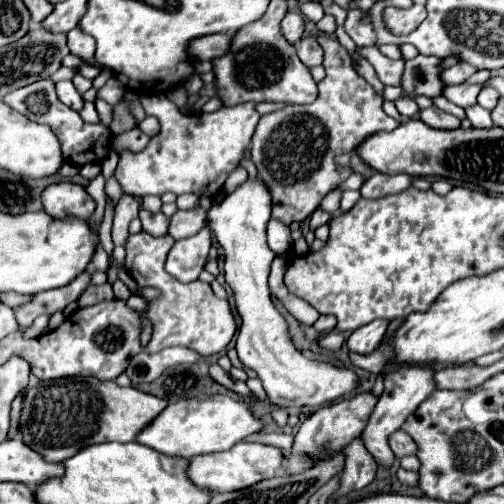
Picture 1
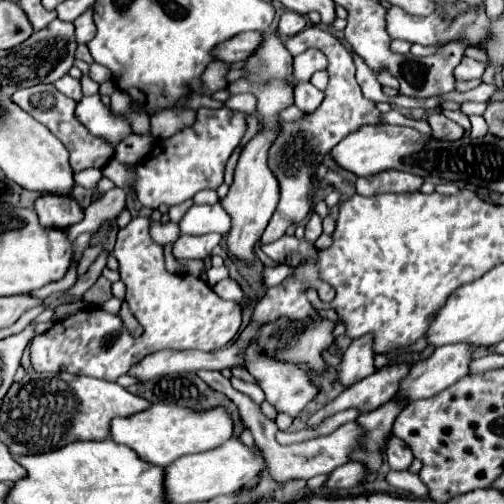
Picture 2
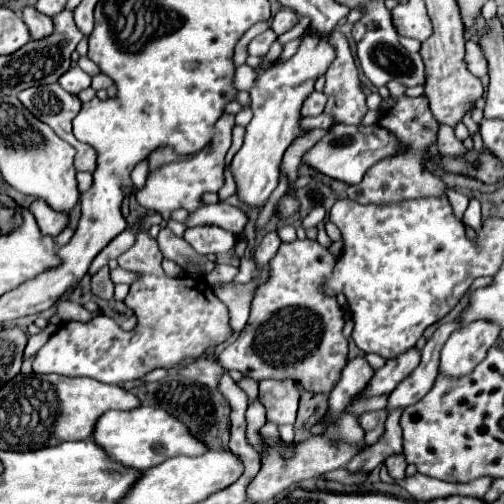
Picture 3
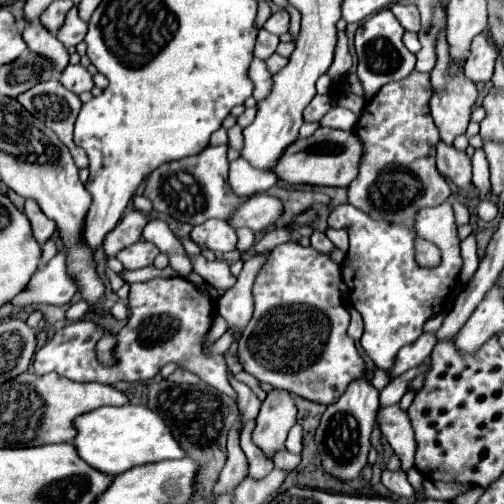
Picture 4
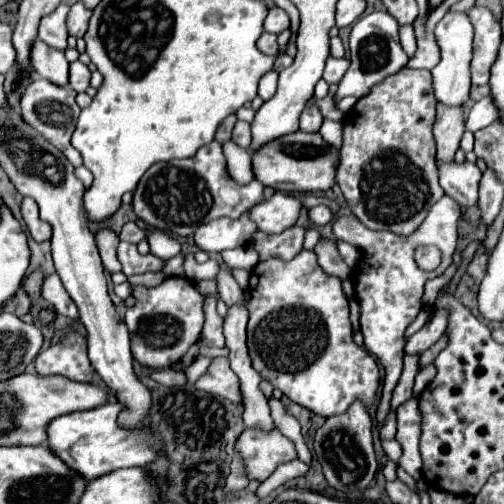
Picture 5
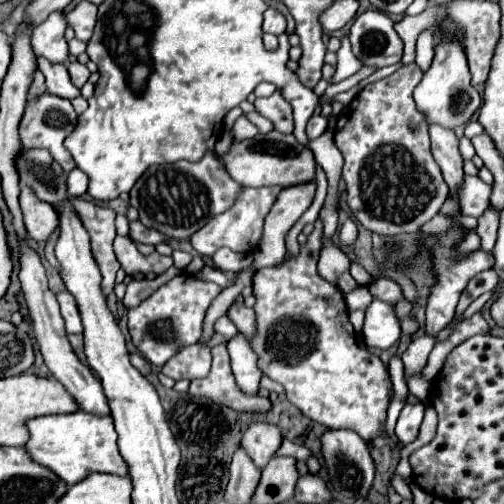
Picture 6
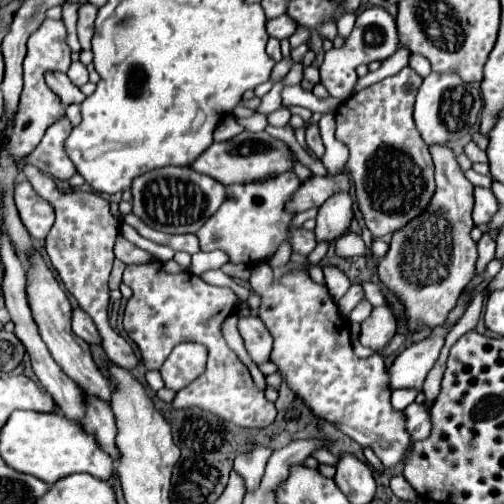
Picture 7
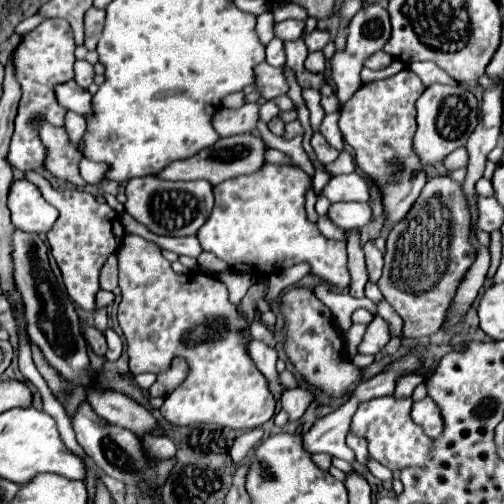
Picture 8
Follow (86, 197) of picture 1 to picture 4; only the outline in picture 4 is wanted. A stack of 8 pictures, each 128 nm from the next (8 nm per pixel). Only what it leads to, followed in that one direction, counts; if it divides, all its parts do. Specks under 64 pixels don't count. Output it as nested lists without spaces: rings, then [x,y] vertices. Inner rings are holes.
[[[26,200],[26,208],[24,214],[28,216],[30,224],[32,224],[32,232],[36,236],[36,240],[40,240],[40,244],[44,244],[56,230],[56,224],[44,216],[44,212],[40,212],[40,206],[36,204],[36,200]]]

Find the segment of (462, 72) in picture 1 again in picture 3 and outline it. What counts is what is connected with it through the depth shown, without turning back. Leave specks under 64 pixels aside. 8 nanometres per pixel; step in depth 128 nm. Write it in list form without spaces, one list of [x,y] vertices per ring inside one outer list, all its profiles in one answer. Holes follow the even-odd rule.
[[[468,42],[466,44],[466,56],[464,56],[466,68],[476,76],[482,78],[488,74],[488,64],[484,60],[484,54],[480,52],[480,46],[476,42]]]

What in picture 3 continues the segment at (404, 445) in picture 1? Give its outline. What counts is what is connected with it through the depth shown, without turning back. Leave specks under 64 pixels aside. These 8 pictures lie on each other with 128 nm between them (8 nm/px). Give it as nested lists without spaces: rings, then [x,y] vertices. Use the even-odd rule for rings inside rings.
[[[392,454],[392,456],[386,458],[384,464],[386,464],[386,468],[388,468],[388,472],[390,472],[392,478],[396,478],[396,480],[404,478],[404,470],[406,470],[406,466],[408,466],[404,454]]]

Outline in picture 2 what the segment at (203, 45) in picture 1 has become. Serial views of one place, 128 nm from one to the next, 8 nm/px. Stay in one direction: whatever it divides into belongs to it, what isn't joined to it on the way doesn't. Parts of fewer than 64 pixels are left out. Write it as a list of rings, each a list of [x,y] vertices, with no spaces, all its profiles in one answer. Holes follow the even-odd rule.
[[[240,32],[240,34],[224,40],[222,44],[218,44],[212,50],[212,56],[226,64],[234,64],[234,62],[246,60],[248,54],[252,54],[258,48],[260,40],[262,40],[260,32]]]

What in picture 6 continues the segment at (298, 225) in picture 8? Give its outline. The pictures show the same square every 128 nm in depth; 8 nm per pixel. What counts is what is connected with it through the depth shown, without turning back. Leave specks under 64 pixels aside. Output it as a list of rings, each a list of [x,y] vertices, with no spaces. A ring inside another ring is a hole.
[[[266,186],[266,188],[244,188],[244,192],[240,194],[240,200],[236,200],[236,204],[220,214],[220,216],[214,216],[204,228],[200,228],[192,238],[192,246],[198,254],[202,256],[212,256],[218,248],[222,246],[228,246],[232,248],[234,252],[246,252],[248,244],[254,248],[258,242],[260,242],[260,236],[262,236],[262,226],[264,226],[264,216],[268,214],[270,206],[274,204],[276,196],[278,196],[280,188],[276,186]]]

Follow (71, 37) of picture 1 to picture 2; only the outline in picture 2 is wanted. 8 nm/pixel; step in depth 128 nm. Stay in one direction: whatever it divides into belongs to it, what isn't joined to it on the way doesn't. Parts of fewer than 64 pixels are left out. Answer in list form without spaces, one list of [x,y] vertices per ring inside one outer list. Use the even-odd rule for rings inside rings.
[[[92,8],[80,16],[80,20],[74,20],[74,28],[76,28],[76,42],[78,44],[88,44],[94,34],[96,34],[96,26],[92,24]]]

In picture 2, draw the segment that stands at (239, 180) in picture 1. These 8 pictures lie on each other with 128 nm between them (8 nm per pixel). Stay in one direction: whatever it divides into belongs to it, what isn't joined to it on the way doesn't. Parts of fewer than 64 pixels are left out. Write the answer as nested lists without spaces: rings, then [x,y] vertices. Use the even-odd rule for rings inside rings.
[[[238,146],[234,150],[234,154],[231,154],[230,158],[228,159],[224,172],[224,183],[226,183],[229,186],[233,182],[234,170],[238,162],[239,156],[240,156],[240,147]]]

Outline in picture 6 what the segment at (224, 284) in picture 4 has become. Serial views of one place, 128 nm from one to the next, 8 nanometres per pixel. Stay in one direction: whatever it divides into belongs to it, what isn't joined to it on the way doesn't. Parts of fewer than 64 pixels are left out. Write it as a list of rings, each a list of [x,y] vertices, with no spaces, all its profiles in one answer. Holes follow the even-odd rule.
[[[232,304],[228,308],[228,318],[236,324],[236,328],[240,332],[244,332],[248,336],[248,340],[252,338],[254,332],[254,310],[244,306],[244,304]]]

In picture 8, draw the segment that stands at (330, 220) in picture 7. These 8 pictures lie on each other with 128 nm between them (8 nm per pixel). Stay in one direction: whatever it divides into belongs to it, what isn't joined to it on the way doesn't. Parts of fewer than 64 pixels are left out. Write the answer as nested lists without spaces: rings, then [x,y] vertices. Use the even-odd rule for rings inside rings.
[[[334,202],[334,204],[330,204],[326,216],[340,230],[348,232],[352,228],[364,226],[370,220],[372,210],[368,210],[368,206],[364,202]]]

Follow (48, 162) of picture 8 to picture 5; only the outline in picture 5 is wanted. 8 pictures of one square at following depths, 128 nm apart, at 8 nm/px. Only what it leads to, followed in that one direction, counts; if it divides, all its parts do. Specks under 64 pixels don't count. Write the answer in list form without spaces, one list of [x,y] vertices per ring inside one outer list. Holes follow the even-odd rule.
[[[44,78],[34,80],[22,94],[20,98],[20,108],[22,108],[22,116],[28,124],[32,124],[44,138],[48,138],[52,144],[56,144],[56,148],[60,148],[64,152],[64,156],[78,168],[82,166],[82,156],[80,152],[70,144],[70,136],[74,132],[78,114],[80,114],[80,106],[76,104],[76,92],[72,92],[72,88],[68,86],[56,86]]]

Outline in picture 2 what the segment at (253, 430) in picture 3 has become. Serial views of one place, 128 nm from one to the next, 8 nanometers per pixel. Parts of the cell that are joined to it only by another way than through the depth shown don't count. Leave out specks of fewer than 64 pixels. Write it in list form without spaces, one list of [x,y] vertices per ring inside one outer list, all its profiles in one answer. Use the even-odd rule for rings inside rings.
[[[234,376],[230,378],[230,382],[232,382],[232,386],[234,386],[236,390],[248,394],[248,396],[254,398],[258,404],[264,402],[264,392],[262,392],[262,388],[260,388],[258,384],[248,384],[248,382],[244,382],[244,380],[240,380],[240,378],[234,378]]]

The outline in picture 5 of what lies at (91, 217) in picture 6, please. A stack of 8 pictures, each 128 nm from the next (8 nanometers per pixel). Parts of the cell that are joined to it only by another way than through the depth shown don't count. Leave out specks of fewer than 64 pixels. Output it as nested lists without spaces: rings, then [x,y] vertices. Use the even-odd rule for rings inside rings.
[[[100,230],[96,234],[96,244],[102,256],[102,264],[104,268],[112,274],[112,272],[120,272],[122,266],[116,258],[116,248],[118,248],[118,236],[112,230]]]

